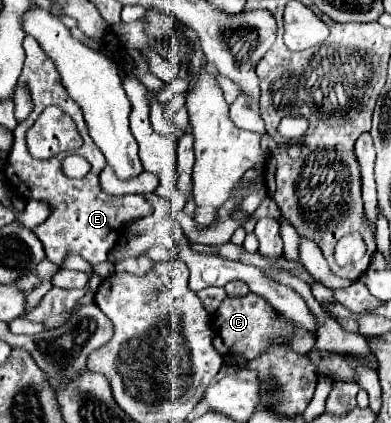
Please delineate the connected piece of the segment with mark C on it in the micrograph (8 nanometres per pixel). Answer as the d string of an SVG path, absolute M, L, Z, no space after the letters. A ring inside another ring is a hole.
M248 294L244 298L224 298L220 308L214 314L214 320L218 324L218 336L222 338L224 346L228 348L230 354L242 356L244 360L252 360L254 356L262 354L266 346L270 344L270 338L274 336L284 336L288 338L288 344L296 352L310 352L314 346L314 336L302 328L298 328L292 320L284 318L280 312L276 312L262 296Z

